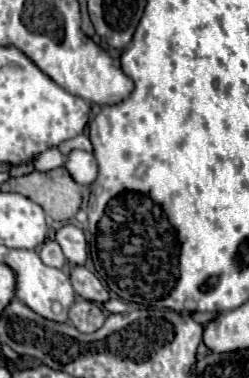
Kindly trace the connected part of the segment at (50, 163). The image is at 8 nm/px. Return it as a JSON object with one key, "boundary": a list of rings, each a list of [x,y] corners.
{"boundary":[[[55,148],[55,150],[45,150],[45,152],[39,154],[39,158],[35,158],[35,162],[33,162],[35,170],[39,170],[39,172],[49,172],[49,170],[55,170],[55,168],[59,168],[59,166],[63,166],[63,164],[65,164],[65,158],[59,154],[57,148]]]}

